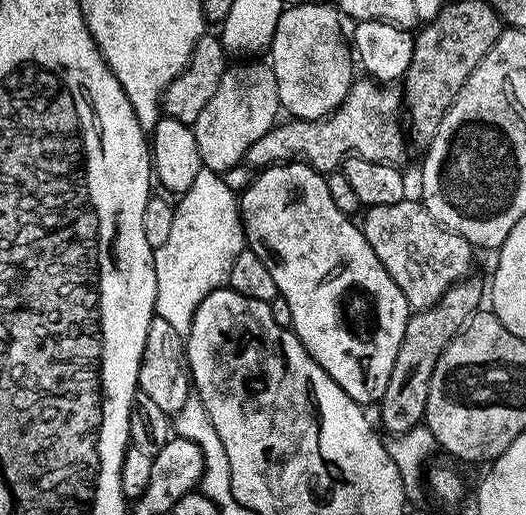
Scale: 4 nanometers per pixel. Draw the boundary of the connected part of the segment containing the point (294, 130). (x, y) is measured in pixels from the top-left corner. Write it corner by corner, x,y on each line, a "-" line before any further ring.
361,76
353,82
346,98
333,113
313,121
286,120
273,125
244,156
246,163
264,168
290,160
304,160
315,170
336,171
350,156
372,162
401,164
407,147
407,130
403,125
403,94
389,84

